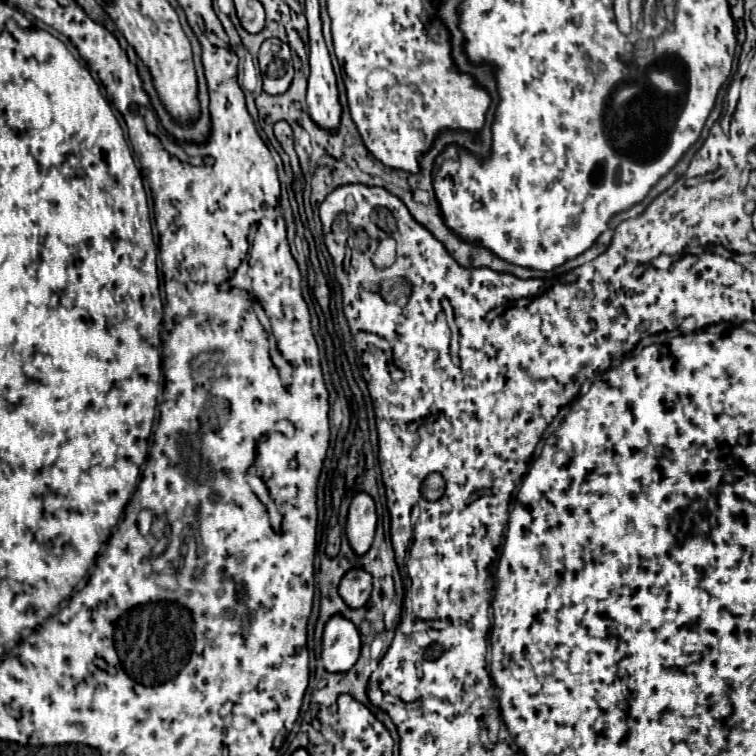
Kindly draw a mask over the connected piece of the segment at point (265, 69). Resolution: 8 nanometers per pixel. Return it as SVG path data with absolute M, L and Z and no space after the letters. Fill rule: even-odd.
M279 38L265 40L259 50L259 66L263 76L263 90L267 94L283 94L293 80L293 64L289 46Z

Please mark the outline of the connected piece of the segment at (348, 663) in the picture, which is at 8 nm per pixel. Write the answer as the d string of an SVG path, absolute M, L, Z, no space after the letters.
M331 616L323 632L323 664L327 672L347 672L359 658L361 640L355 624L343 616Z

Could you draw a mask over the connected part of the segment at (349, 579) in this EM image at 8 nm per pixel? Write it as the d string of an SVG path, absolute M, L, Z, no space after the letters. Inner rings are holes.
M351 568L339 584L339 594L351 608L365 606L371 594L371 574L363 568Z

